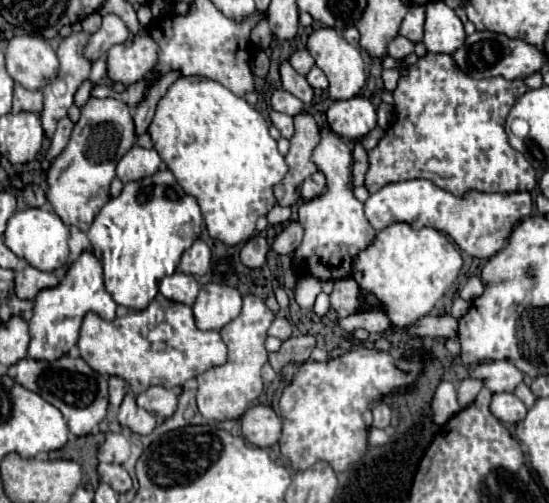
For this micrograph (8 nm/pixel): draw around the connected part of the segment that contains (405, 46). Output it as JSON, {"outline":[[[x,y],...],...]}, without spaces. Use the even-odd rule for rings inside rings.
{"outline":[[[398,35],[398,39],[394,39],[394,43],[390,43],[390,51],[388,55],[394,59],[404,59],[410,53],[414,53],[414,43],[410,43],[410,39]]]}

